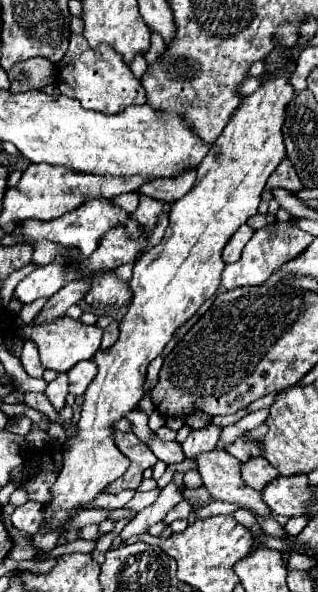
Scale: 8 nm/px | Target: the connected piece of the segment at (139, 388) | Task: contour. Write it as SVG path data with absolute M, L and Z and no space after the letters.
M289 76L271 78L251 96L243 98L237 114L215 140L207 158L197 166L193 190L171 204L169 226L163 240L135 262L133 278L129 280L133 296L127 314L119 324L119 340L93 356L97 374L83 394L77 430L63 446L63 468L51 486L51 500L43 504L41 510L45 528L31 536L31 542L37 548L37 560L59 546L59 538L67 532L63 526L71 516L103 494L103 490L115 482L115 474L127 470L129 458L119 452L115 444L115 424L133 412L143 398L149 362L161 354L175 330L217 292L225 268L221 260L225 244L241 224L257 214L265 182L285 158L281 128L287 102L291 102L295 94L287 80Z

